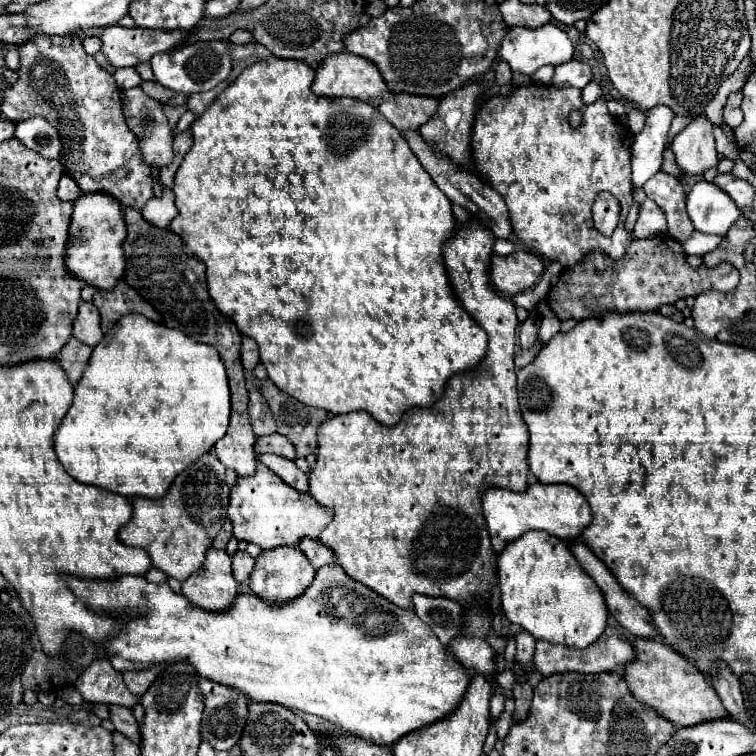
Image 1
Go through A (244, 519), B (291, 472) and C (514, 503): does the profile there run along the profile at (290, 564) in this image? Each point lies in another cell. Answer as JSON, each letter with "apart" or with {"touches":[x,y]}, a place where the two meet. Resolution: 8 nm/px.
{"A":{"touches":[281,546]},"B":"apart","C":"apart"}

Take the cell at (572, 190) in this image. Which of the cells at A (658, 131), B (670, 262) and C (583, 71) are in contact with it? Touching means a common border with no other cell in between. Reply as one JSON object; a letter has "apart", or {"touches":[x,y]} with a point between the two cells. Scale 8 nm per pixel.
{"A":{"touches":[630,162]},"B":{"touches":[603,253]},"C":{"touches":[566,86]}}

